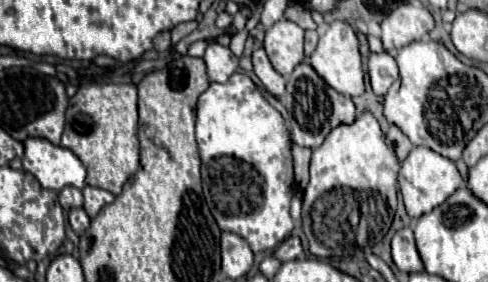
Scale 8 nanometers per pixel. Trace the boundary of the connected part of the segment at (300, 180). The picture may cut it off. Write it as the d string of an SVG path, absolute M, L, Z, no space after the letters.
M293 146L293 160L295 160L295 182L297 188L305 188L309 182L309 160L311 160L311 150L309 148L301 148L301 146Z

